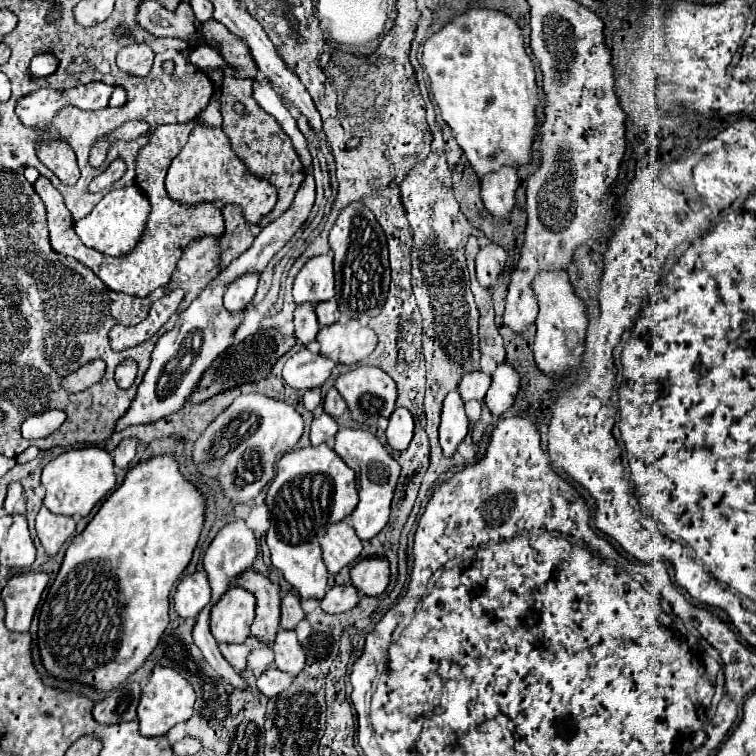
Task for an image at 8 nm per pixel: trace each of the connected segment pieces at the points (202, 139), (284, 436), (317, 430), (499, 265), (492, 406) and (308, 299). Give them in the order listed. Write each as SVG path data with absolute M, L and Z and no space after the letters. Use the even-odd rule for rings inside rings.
M198 123L192 129L188 145L172 161L166 175L166 191L170 199L174 199L176 203L189 205L214 203L216 207L224 207L228 203L240 203L246 220L254 224L259 223L262 217L266 217L274 209L278 199L276 187L272 187L272 183L248 173L244 161L240 161L232 151L232 143L228 135L224 135L222 127L210 127L206 123ZM253 208L254 213L251 213Z
M258 393L240 395L196 441L194 463L202 475L210 475L220 481L228 499L244 503L254 499L260 489L272 481L276 459L290 451L302 433L302 415L292 405Z
M320 413L314 421L312 421L312 429L310 429L310 441L312 445L320 445L320 443L330 443L334 439L338 431L336 421L328 415L328 413Z
M488 243L476 255L476 275L482 287L492 287L500 273L506 269L506 251L500 245Z
M506 363L498 365L498 369L492 375L492 387L484 399L490 413L494 417L502 417L514 405L518 389L520 389L518 373Z
M320 255L310 259L294 279L294 301L300 303L322 303L334 297L334 271L332 257Z

